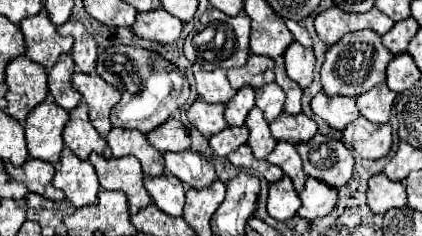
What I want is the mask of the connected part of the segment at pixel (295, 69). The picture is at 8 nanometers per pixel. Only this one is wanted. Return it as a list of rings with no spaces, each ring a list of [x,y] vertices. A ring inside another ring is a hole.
[[[292,41],[284,51],[284,65],[286,65],[288,77],[294,83],[298,83],[302,89],[310,87],[314,79],[314,65],[316,65],[316,59],[310,47],[302,47],[300,43]]]

